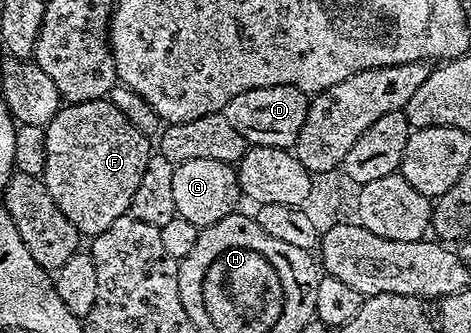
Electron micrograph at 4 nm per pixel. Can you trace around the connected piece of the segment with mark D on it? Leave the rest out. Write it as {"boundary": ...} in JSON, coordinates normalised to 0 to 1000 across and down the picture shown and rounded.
{"boundary":[[[573,258],[571,264],[537,264],[512,276],[512,288],[495,288],[471,342],[520,408],[533,438],[569,438],[618,450],[631,408],[639,408],[639,384],[648,375],[648,348],[660,321],[656,285],[626,258]]]}

